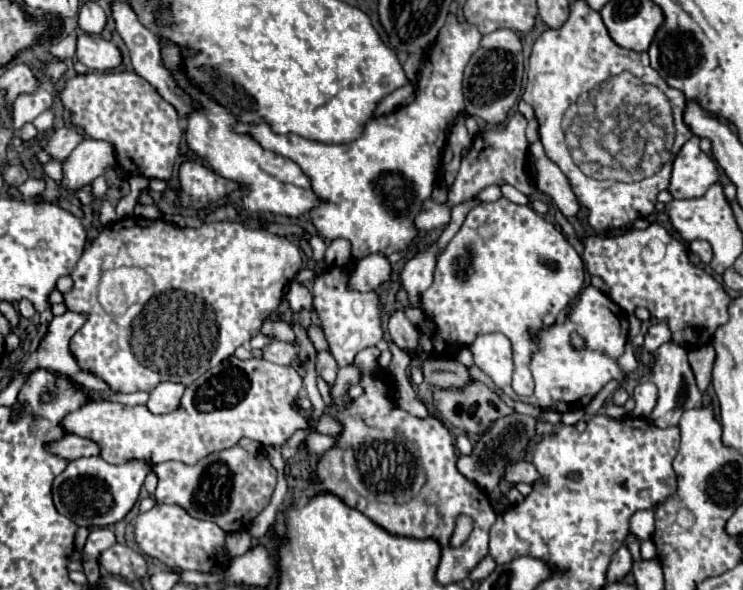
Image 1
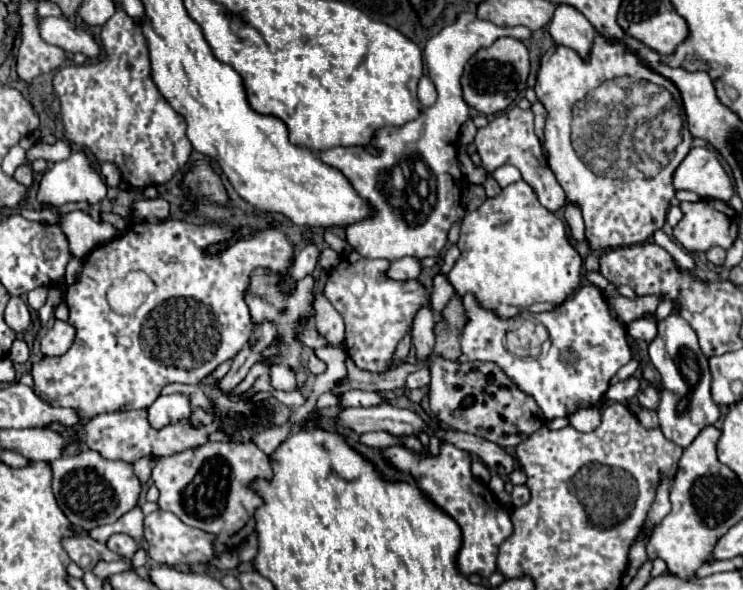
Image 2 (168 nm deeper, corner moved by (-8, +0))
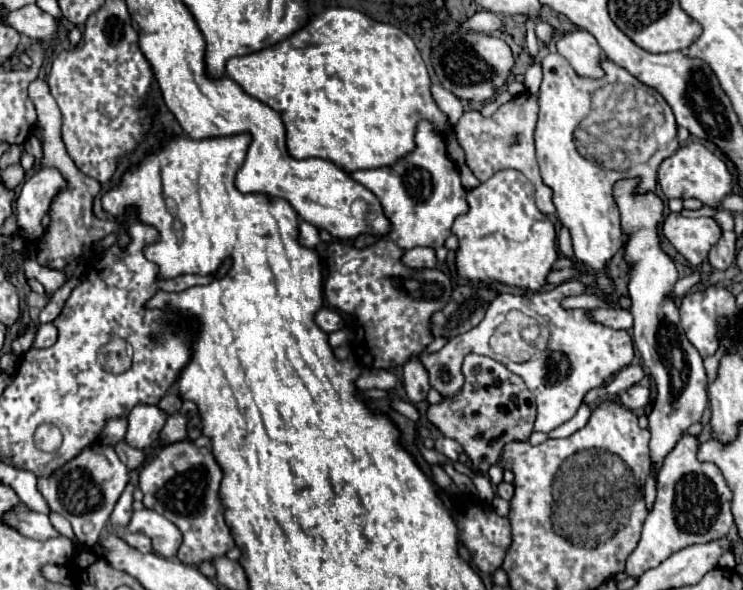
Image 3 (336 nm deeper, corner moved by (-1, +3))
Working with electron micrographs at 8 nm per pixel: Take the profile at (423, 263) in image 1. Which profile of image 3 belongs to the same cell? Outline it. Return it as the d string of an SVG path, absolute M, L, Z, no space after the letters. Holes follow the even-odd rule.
M413 355L405 365L403 365L403 383L405 383L405 391L407 397L417 403L423 401L427 397L429 391L429 375L425 365L421 363L419 355Z

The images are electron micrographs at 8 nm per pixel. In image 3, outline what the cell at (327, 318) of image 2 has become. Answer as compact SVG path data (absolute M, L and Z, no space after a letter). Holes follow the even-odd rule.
M321 307L315 315L315 323L325 331L325 333L331 333L331 331L337 331L341 329L345 323L343 319L339 321L339 313L335 309L329 309L329 307ZM341 323L341 325L339 325Z

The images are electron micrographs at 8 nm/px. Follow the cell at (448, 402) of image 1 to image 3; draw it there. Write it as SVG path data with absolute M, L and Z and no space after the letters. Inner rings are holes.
M469 353L463 361L465 383L453 397L443 397L441 403L429 405L427 419L441 431L441 435L463 445L473 467L481 473L499 459L503 447L511 441L527 441L537 417L535 397L529 393L525 381L511 373L503 363Z

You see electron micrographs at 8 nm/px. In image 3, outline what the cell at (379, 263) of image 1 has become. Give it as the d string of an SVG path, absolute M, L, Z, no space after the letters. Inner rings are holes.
M413 247L403 253L401 263L411 269L429 269L435 267L435 249L429 247Z

